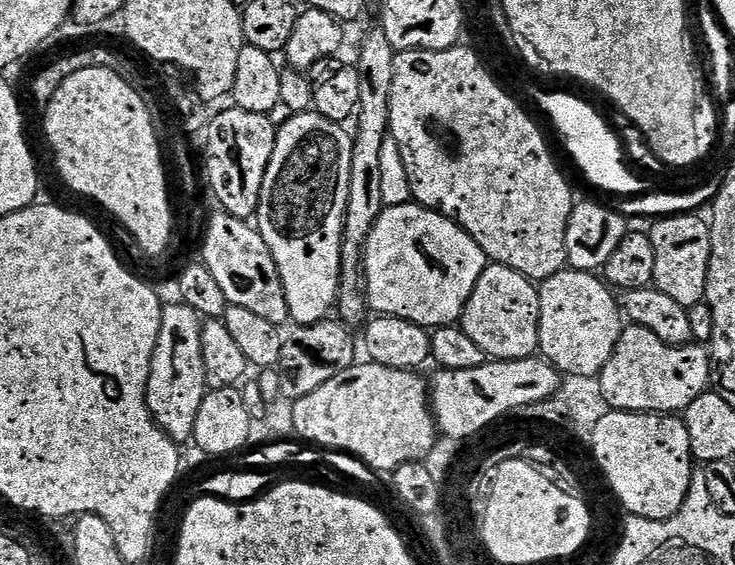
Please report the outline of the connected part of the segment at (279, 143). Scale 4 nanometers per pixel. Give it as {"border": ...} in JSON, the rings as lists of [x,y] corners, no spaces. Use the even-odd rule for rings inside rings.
{"border":[[[309,114],[309,116],[296,116],[293,120],[288,120],[283,125],[279,125],[274,142],[274,154],[270,158],[270,166],[266,170],[266,178],[262,182],[262,194],[260,195],[260,205],[254,217],[255,227],[258,229],[260,237],[266,242],[274,262],[278,266],[278,274],[282,278],[282,286],[286,294],[286,306],[293,325],[317,324],[325,319],[328,312],[337,307],[340,295],[340,255],[342,254],[342,238],[344,237],[344,215],[346,214],[346,202],[350,198],[350,170],[352,169],[352,141],[353,137],[343,132],[339,123],[326,119],[325,116]],[[284,148],[296,148],[288,156],[288,161],[284,164]]]}

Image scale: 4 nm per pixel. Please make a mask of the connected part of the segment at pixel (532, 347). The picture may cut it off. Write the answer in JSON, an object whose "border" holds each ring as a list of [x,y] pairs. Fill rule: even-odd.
{"border":[[[492,262],[485,267],[464,307],[462,327],[474,341],[474,346],[492,360],[524,360],[536,356],[540,346],[540,293],[537,285],[518,270]]]}

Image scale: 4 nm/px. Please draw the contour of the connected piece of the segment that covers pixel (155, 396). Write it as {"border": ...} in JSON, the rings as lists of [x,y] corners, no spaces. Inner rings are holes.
{"border":[[[183,302],[165,303],[160,313],[158,342],[154,346],[150,378],[146,390],[148,409],[156,425],[174,441],[184,446],[192,440],[198,406],[206,391],[204,359],[202,358],[202,317]]]}

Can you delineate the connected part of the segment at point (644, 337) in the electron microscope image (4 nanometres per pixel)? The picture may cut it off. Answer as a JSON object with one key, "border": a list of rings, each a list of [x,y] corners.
{"border":[[[628,326],[621,331],[614,354],[598,377],[609,409],[617,412],[680,414],[710,384],[710,356],[703,347],[675,348],[650,330]]]}

